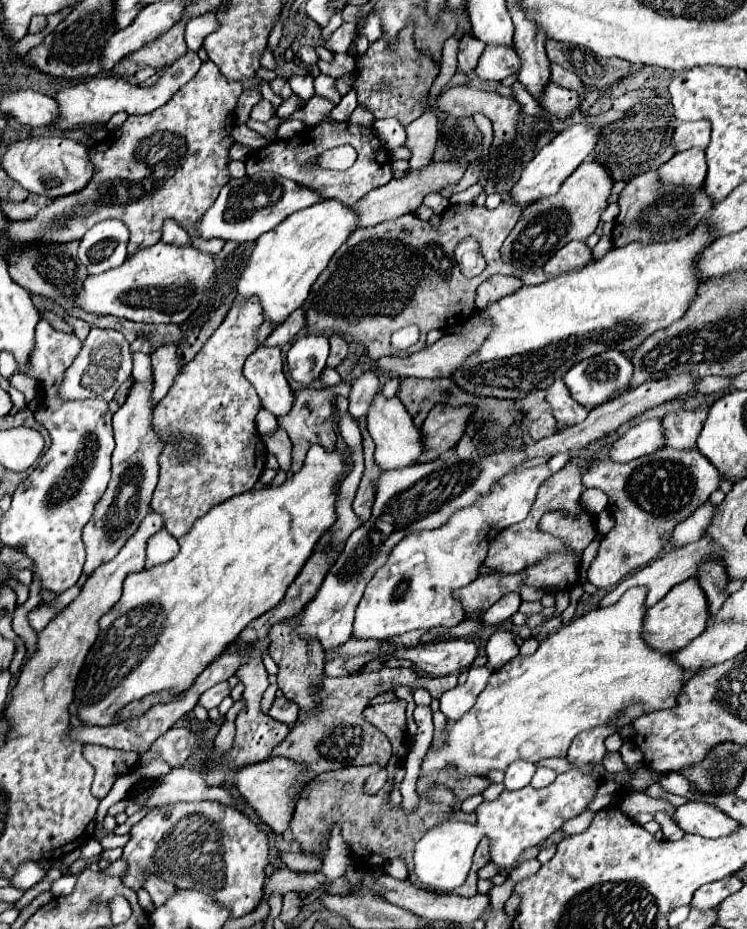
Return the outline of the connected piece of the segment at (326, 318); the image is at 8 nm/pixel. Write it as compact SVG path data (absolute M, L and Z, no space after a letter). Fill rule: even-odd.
M501 202L495 210L487 210L485 206L475 204L451 204L443 214L439 228L433 228L429 222L419 220L415 214L403 214L397 220L383 222L373 228L361 228L343 242L343 246L335 252L335 258L327 264L323 274L315 280L315 286L311 286L311 300L305 302L305 324L309 334L345 334L351 336L351 340L363 348L365 356L371 360L377 360L381 356L395 354L391 348L391 334L403 326L417 324L421 328L419 342L409 348L409 352L419 352L427 346L427 332L431 328L453 328L465 324L475 314L475 290L481 282L491 278L493 274L509 274L523 278L525 284L541 284L549 276L539 270L527 270L521 272L509 264L505 264L499 256L499 248L503 240L511 234L517 220L521 216L519 206L509 206L507 202ZM467 236L477 238L481 246L481 254L485 254L487 268L479 274L479 278L465 278L461 276L461 270L455 262L455 246L465 240Z

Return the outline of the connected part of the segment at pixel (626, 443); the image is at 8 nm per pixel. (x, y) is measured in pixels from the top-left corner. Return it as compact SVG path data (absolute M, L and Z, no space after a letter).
M651 418L643 420L639 424L633 424L625 436L621 434L609 450L609 458L613 462L631 462L639 456L651 454L657 448L661 448L665 442L665 436L661 432L661 420Z

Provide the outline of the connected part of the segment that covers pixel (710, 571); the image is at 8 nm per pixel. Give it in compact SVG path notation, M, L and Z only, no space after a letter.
M705 560L699 564L699 570L695 574L699 586L703 588L705 596L707 596L707 602L709 602L709 612L715 614L721 604L725 602L727 598L727 592L725 592L725 586L727 586L727 572L723 570L723 564L721 562L715 562L715 560Z

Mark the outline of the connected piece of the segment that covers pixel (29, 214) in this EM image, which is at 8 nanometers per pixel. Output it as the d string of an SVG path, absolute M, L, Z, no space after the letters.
M29 196L25 202L7 202L1 200L1 208L9 220L27 220L33 218L43 206L51 204L45 196Z

